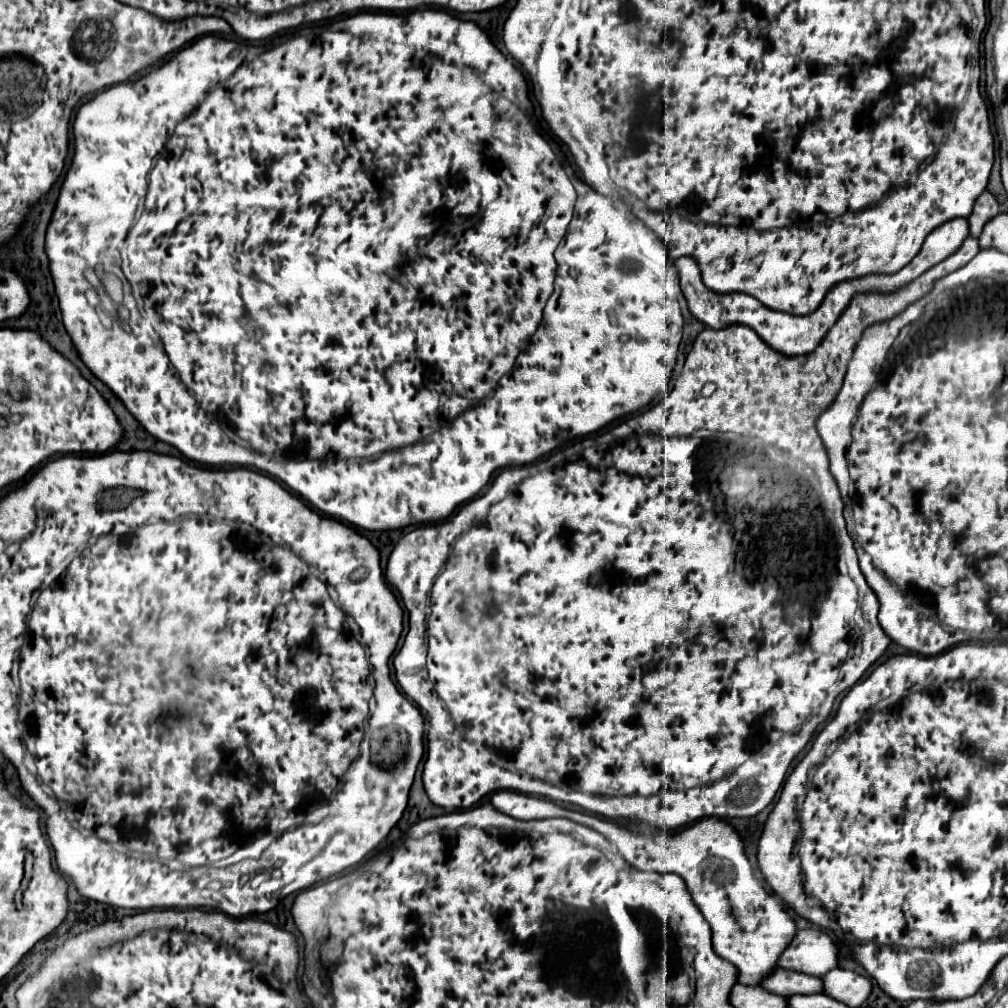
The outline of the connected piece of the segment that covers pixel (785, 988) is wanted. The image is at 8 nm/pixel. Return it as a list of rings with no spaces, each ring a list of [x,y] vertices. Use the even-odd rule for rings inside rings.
[[[775,969],[773,975],[769,975],[761,987],[769,989],[775,995],[791,997],[791,995],[813,995],[823,991],[823,981],[813,975],[803,975],[797,971],[787,969]]]

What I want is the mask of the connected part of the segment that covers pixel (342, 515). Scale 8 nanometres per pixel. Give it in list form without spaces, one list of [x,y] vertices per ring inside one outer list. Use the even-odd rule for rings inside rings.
[[[427,7],[427,8],[422,8],[422,9],[416,9],[416,10],[414,10],[414,11],[413,11],[413,13],[409,13],[409,15],[393,15],[393,13],[391,13],[391,12],[389,12],[389,13],[388,13],[388,12],[378,12],[378,11],[360,11],[360,12],[358,12],[358,13],[355,13],[355,14],[352,14],[352,15],[349,15],[349,16],[347,16],[347,17],[345,17],[345,18],[343,18],[343,19],[338,19],[338,20],[335,20],[335,21],[333,21],[333,22],[332,22],[332,23],[331,23],[331,25],[330,25],[330,26],[331,26],[331,29],[325,29],[325,31],[323,31],[323,33],[319,33],[319,35],[313,35],[313,37],[305,37],[305,35],[301,35],[301,37],[293,37],[293,39],[289,39],[289,41],[285,41],[285,43],[281,43],[281,45],[277,45],[277,47],[273,47],[273,49],[269,49],[269,51],[265,51],[265,53],[261,53],[261,55],[257,55],[257,57],[253,57],[253,59],[251,59],[251,47],[249,47],[249,45],[241,45],[241,43],[237,43],[237,41],[231,41],[231,39],[223,39],[223,37],[219,37],[219,35],[205,35],[205,37],[201,37],[201,39],[197,39],[197,41],[195,41],[195,43],[193,43],[193,45],[189,45],[189,47],[185,47],[185,49],[181,49],[181,51],[179,51],[179,53],[175,53],[175,55],[173,55],[173,57],[171,57],[171,59],[169,59],[169,61],[167,61],[167,63],[163,63],[163,65],[157,65],[157,67],[153,67],[153,69],[151,69],[151,71],[149,71],[149,73],[146,73],[146,74],[144,74],[144,75],[142,75],[142,77],[139,77],[139,79],[137,79],[137,80],[135,80],[135,81],[130,81],[130,83],[119,83],[119,85],[113,85],[113,87],[109,87],[109,89],[105,89],[105,91],[101,91],[101,93],[97,93],[97,95],[95,95],[95,97],[93,97],[93,99],[89,99],[89,101],[87,101],[87,103],[83,103],[83,105],[81,105],[81,107],[79,107],[79,109],[77,109],[77,115],[75,115],[75,121],[73,121],[73,141],[75,141],[75,153],[73,153],[73,159],[71,159],[71,167],[69,167],[69,171],[67,171],[67,175],[65,175],[65,179],[63,179],[63,185],[61,185],[61,193],[59,193],[59,199],[57,199],[57,205],[55,205],[55,207],[57,207],[57,209],[55,209],[55,211],[53,211],[53,217],[51,217],[51,221],[49,221],[49,227],[47,227],[47,237],[45,237],[45,253],[47,253],[47,257],[49,257],[49,269],[51,269],[51,277],[53,277],[53,283],[55,283],[55,293],[57,293],[57,297],[59,297],[59,307],[61,307],[61,315],[63,315],[63,325],[65,325],[65,329],[67,329],[67,333],[69,333],[69,335],[71,335],[71,339],[73,339],[73,345],[75,345],[75,349],[77,349],[77,353],[79,353],[79,357],[81,357],[81,361],[83,361],[83,363],[85,363],[85,365],[87,365],[87,367],[89,367],[89,369],[91,369],[91,373],[93,373],[93,375],[95,375],[95,377],[99,377],[99,379],[101,379],[101,381],[103,381],[103,383],[105,383],[105,385],[107,385],[107,387],[109,387],[109,389],[111,389],[111,391],[113,391],[113,393],[115,393],[115,395],[117,395],[117,397],[119,397],[119,399],[121,399],[121,401],[123,401],[123,405],[125,405],[125,407],[127,407],[127,409],[129,409],[129,413],[131,413],[131,415],[133,415],[133,417],[135,417],[135,419],[137,419],[137,421],[139,421],[139,423],[141,423],[141,425],[143,425],[143,427],[145,427],[145,431],[147,431],[147,433],[149,433],[149,435],[153,435],[153,437],[155,437],[155,439],[159,439],[159,441],[163,441],[163,443],[169,443],[169,445],[173,445],[173,447],[177,447],[177,449],[179,449],[179,451],[181,451],[181,453],[183,453],[183,455],[185,455],[185,457],[187,457],[187,459],[191,459],[191,457],[195,457],[195,462],[197,462],[197,463],[201,463],[201,465],[225,465],[225,464],[227,464],[227,465],[245,465],[245,467],[257,467],[257,469],[259,469],[259,471],[263,471],[263,473],[266,473],[266,474],[268,474],[268,475],[270,475],[270,476],[271,476],[271,477],[273,477],[273,478],[275,478],[275,479],[276,479],[276,480],[278,480],[278,481],[280,481],[280,480],[281,480],[281,482],[282,482],[282,483],[283,483],[283,485],[287,485],[287,487],[291,487],[291,491],[293,491],[293,493],[297,493],[297,495],[299,495],[299,497],[303,497],[303,499],[305,499],[305,501],[307,501],[307,503],[311,503],[311,505],[313,505],[313,507],[317,507],[317,509],[319,509],[319,511],[321,511],[321,513],[325,513],[325,515],[329,515],[329,517],[335,517],[335,519],[341,519],[341,521],[347,521],[347,523],[348,523],[348,524],[350,524],[350,525],[352,525],[352,526],[355,526],[355,527],[357,527],[357,528],[361,528],[361,529],[366,529],[366,530],[367,530],[367,531],[391,531],[391,529],[405,529],[405,527],[409,527],[409,525],[421,525],[421,523],[431,523],[431,521],[441,521],[441,519],[447,519],[447,517],[449,517],[449,515],[451,515],[451,513],[453,513],[453,511],[455,511],[455,509],[457,509],[457,507],[459,507],[459,505],[461,505],[461,503],[463,503],[463,501],[469,501],[469,499],[473,499],[473,497],[475,497],[475,495],[477,495],[477,493],[479,493],[479,491],[481,491],[481,489],[483,489],[483,487],[485,487],[485,485],[487,485],[487,483],[489,483],[489,479],[491,479],[491,477],[493,477],[493,473],[497,473],[497,471],[499,471],[499,469],[503,469],[503,467],[511,467],[511,465],[527,465],[527,463],[533,463],[533,461],[535,461],[535,459],[539,459],[539,457],[541,457],[541,455],[547,455],[547,451],[551,451],[551,447],[557,447],[557,443],[559,443],[559,439],[557,439],[557,437],[559,437],[559,431],[565,431],[565,433],[567,433],[567,435],[565,435],[565,437],[569,437],[569,438],[576,438],[576,437],[581,437],[581,435],[589,435],[589,433],[595,433],[595,431],[597,431],[597,429],[601,429],[601,427],[605,427],[605,425],[607,425],[607,423],[611,423],[611,421],[613,421],[613,419],[619,419],[619,417],[623,417],[623,415],[629,415],[629,413],[635,413],[635,411],[639,411],[639,409],[641,409],[641,407],[645,407],[645,405],[647,405],[647,403],[649,403],[649,401],[653,401],[653,399],[655,399],[655,397],[657,397],[657,395],[660,395],[660,396],[665,396],[665,395],[667,395],[667,394],[668,394],[668,392],[669,392],[669,381],[671,381],[671,373],[673,373],[673,367],[675,367],[675,363],[677,363],[677,351],[679,351],[679,345],[681,345],[681,335],[683,335],[683,315],[681,315],[681,306],[680,306],[680,305],[679,305],[679,294],[680,294],[680,293],[681,293],[681,288],[680,288],[680,284],[679,284],[679,275],[677,275],[677,271],[675,271],[675,265],[673,265],[673,263],[671,263],[671,259],[669,259],[669,255],[667,255],[667,247],[665,247],[665,243],[663,243],[663,241],[661,241],[661,239],[659,239],[659,237],[657,237],[657,235],[655,235],[655,233],[653,233],[653,231],[651,231],[651,229],[649,229],[649,227],[647,227],[647,225],[645,225],[645,223],[641,223],[641,221],[639,221],[639,219],[635,219],[635,217],[631,217],[631,215],[627,215],[627,213],[625,213],[625,211],[619,211],[619,209],[615,209],[615,207],[613,207],[613,203],[611,203],[611,199],[607,199],[607,197],[603,197],[603,195],[599,195],[599,193],[595,193],[595,191],[593,191],[593,189],[591,189],[591,187],[587,187],[587,184],[585,184],[585,183],[584,183],[584,182],[583,182],[583,181],[582,181],[582,180],[580,180],[580,179],[579,179],[579,178],[577,178],[577,177],[576,177],[576,176],[573,176],[573,177],[572,177],[572,179],[571,179],[571,180],[572,180],[572,183],[573,183],[573,185],[574,185],[574,187],[573,187],[573,185],[572,185],[572,183],[571,183],[571,181],[569,181],[569,177],[567,177],[567,175],[565,175],[565,171],[563,171],[563,167],[561,167],[561,165],[559,165],[559,161],[557,161],[557,157],[556,157],[556,154],[555,154],[555,152],[554,152],[554,151],[553,151],[553,148],[552,148],[552,146],[551,146],[551,144],[550,144],[550,143],[549,143],[549,142],[548,142],[548,141],[546,141],[546,139],[545,139],[545,138],[544,138],[544,136],[543,136],[543,135],[540,135],[540,134],[539,134],[539,133],[537,133],[537,131],[535,131],[535,129],[533,129],[533,125],[531,125],[531,121],[529,121],[529,117],[527,117],[527,115],[525,115],[525,111],[523,111],[523,109],[529,109],[529,107],[531,107],[531,103],[529,103],[529,97],[527,97],[527,83],[525,83],[525,77],[523,77],[523,75],[521,75],[521,71],[519,71],[519,69],[517,69],[517,67],[515,67],[515,65],[513,65],[513,63],[511,63],[511,61],[507,61],[507,59],[505,59],[505,57],[503,57],[503,53],[501,53],[501,51],[497,51],[497,47],[495,47],[495,45],[493,45],[493,43],[491,43],[491,39],[489,39],[489,37],[487,37],[487,33],[485,33],[485,31],[483,31],[483,29],[481,29],[481,27],[477,27],[477,25],[475,25],[475,23],[471,23],[471,21],[461,21],[461,19],[457,19],[457,17],[453,17],[453,15],[449,15],[449,13],[445,13],[445,11],[443,11],[443,10],[440,10],[440,9],[435,9],[435,8],[432,8],[432,7]],[[211,83],[219,83],[219,87],[215,87],[215,91],[207,91],[207,87],[211,87]],[[605,237],[607,237],[607,239],[611,239],[611,241],[613,241],[613,237],[617,237],[617,239],[619,239],[619,243],[617,243],[617,245],[615,245],[615,243],[605,243],[605,241],[603,241],[603,239],[605,239]],[[109,274],[114,274],[114,275],[116,275],[116,276],[117,276],[117,277],[119,277],[119,278],[120,278],[120,279],[121,279],[121,281],[123,281],[123,293],[125,293],[125,305],[127,305],[127,306],[125,306],[125,307],[126,307],[126,308],[127,308],[127,309],[128,309],[128,310],[129,310],[129,311],[131,311],[131,319],[129,319],[129,321],[127,321],[127,327],[125,327],[125,323],[123,323],[123,325],[121,325],[121,323],[117,323],[117,321],[115,321],[115,323],[113,323],[113,327],[111,327],[111,329],[105,329],[105,327],[103,327],[103,325],[101,325],[101,321],[99,321],[99,315],[97,315],[97,311],[95,311],[95,309],[93,309],[93,307],[91,307],[91,305],[89,305],[89,303],[87,303],[87,297],[85,297],[85,291],[87,291],[87,289],[93,289],[93,290],[95,290],[95,291],[97,291],[97,292],[98,292],[98,293],[102,293],[102,292],[103,292],[103,288],[102,288],[102,286],[101,286],[101,280],[107,280],[107,276],[109,276]],[[543,307],[545,307],[545,308],[544,308],[544,313],[545,313],[545,329],[551,329],[551,331],[555,331],[555,333],[557,333],[557,335],[563,335],[563,337],[557,337],[557,339],[553,339],[553,341],[555,341],[555,345],[539,345],[539,347],[535,347],[535,345],[533,345],[533,339],[531,339],[531,337],[533,337],[533,333],[535,333],[535,329],[537,329],[537,327],[539,327],[539,323],[541,323],[541,313],[543,313]],[[527,351],[531,351],[531,363],[525,363],[525,359],[527,359]],[[579,365],[591,365],[591,367],[597,367],[597,369],[595,369],[595,371],[593,371],[593,375],[591,375],[591,377],[587,377],[587,373],[585,373],[585,371],[583,371],[583,369],[579,369]]]

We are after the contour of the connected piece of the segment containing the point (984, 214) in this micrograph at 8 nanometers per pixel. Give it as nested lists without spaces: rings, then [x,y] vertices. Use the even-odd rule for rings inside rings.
[[[985,191],[977,201],[975,201],[975,207],[973,207],[973,213],[969,215],[969,225],[971,225],[971,237],[979,237],[981,235],[981,229],[985,227],[987,221],[991,221],[995,215],[999,213],[999,205],[995,201],[995,197]]]

